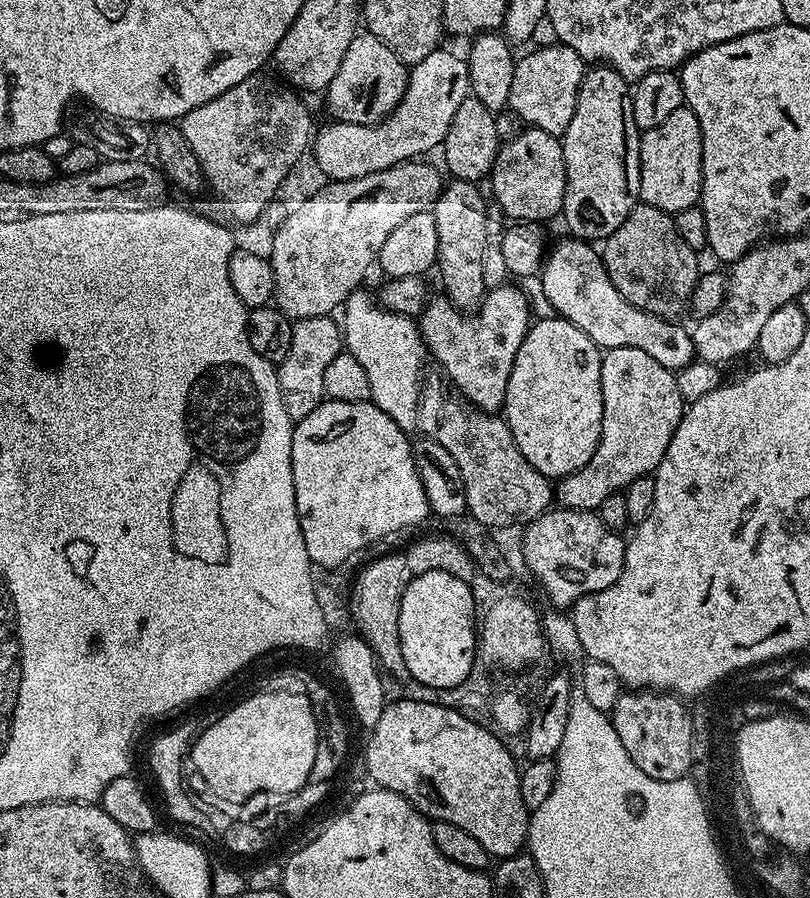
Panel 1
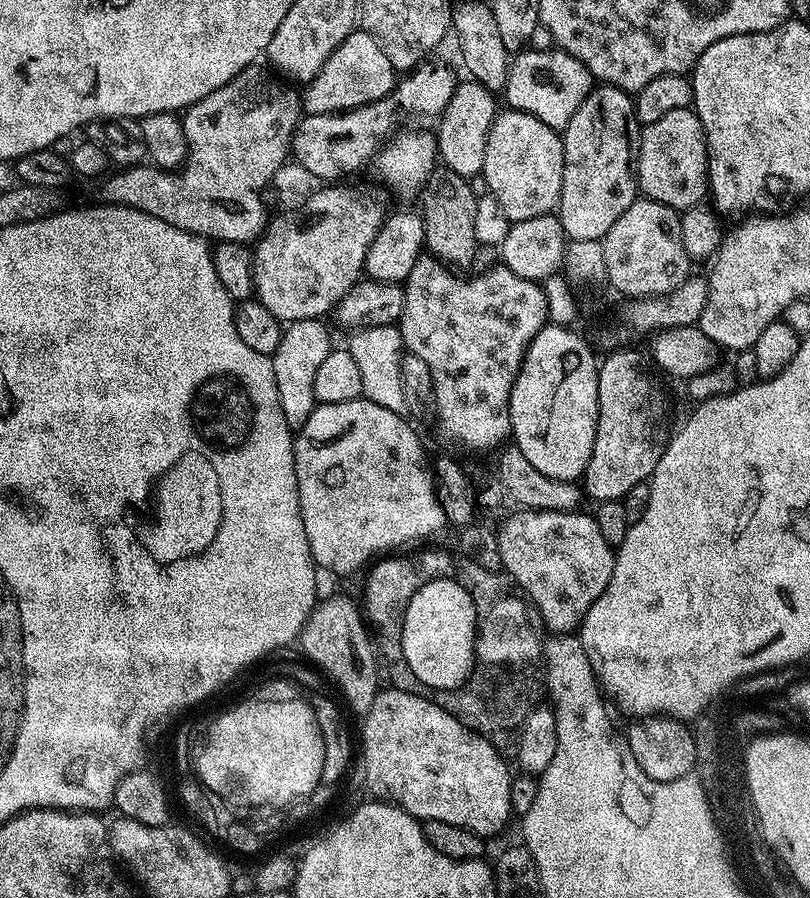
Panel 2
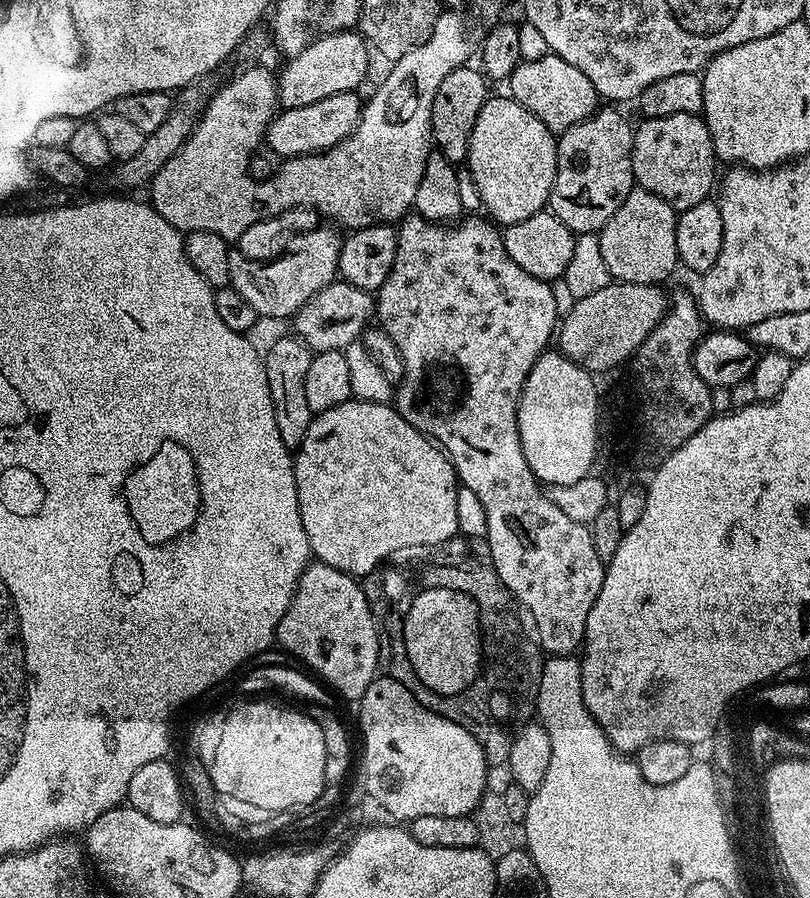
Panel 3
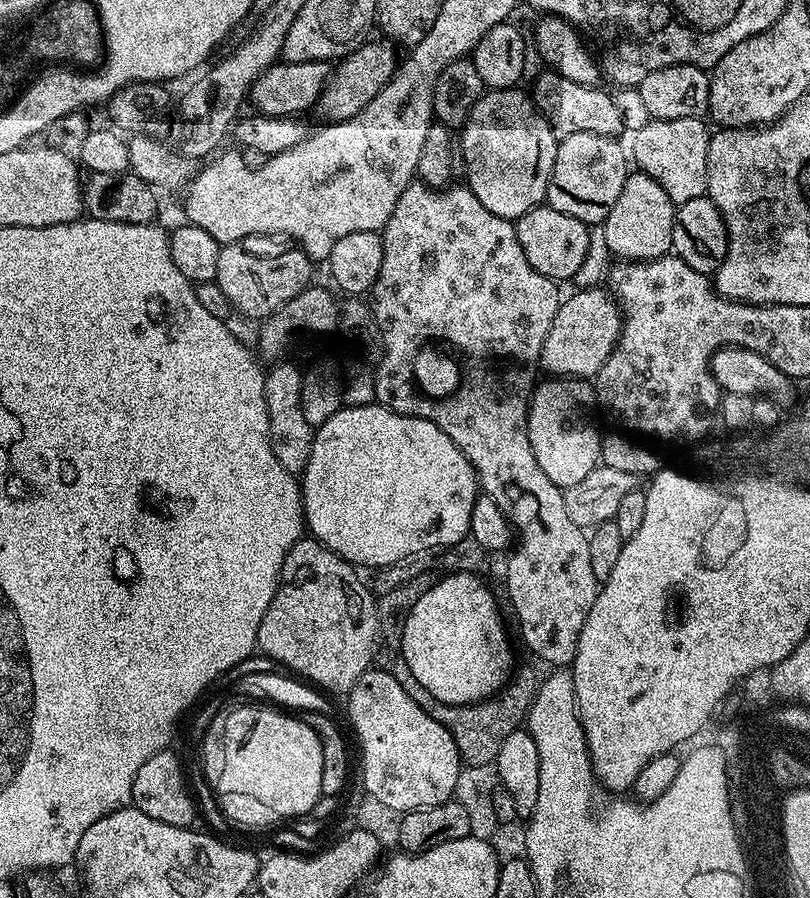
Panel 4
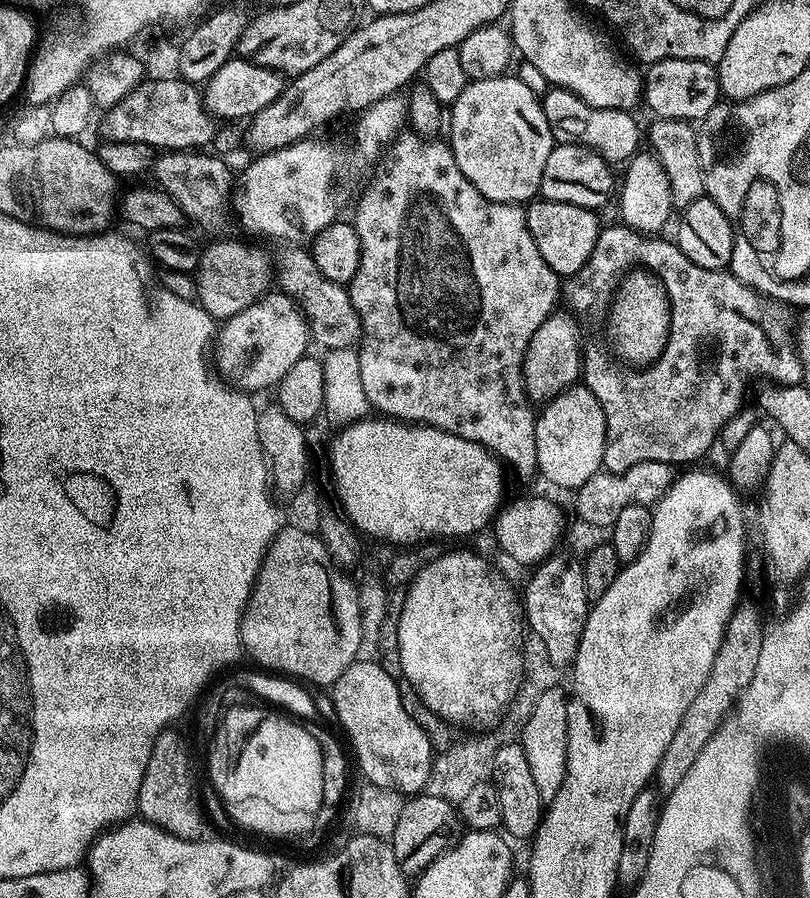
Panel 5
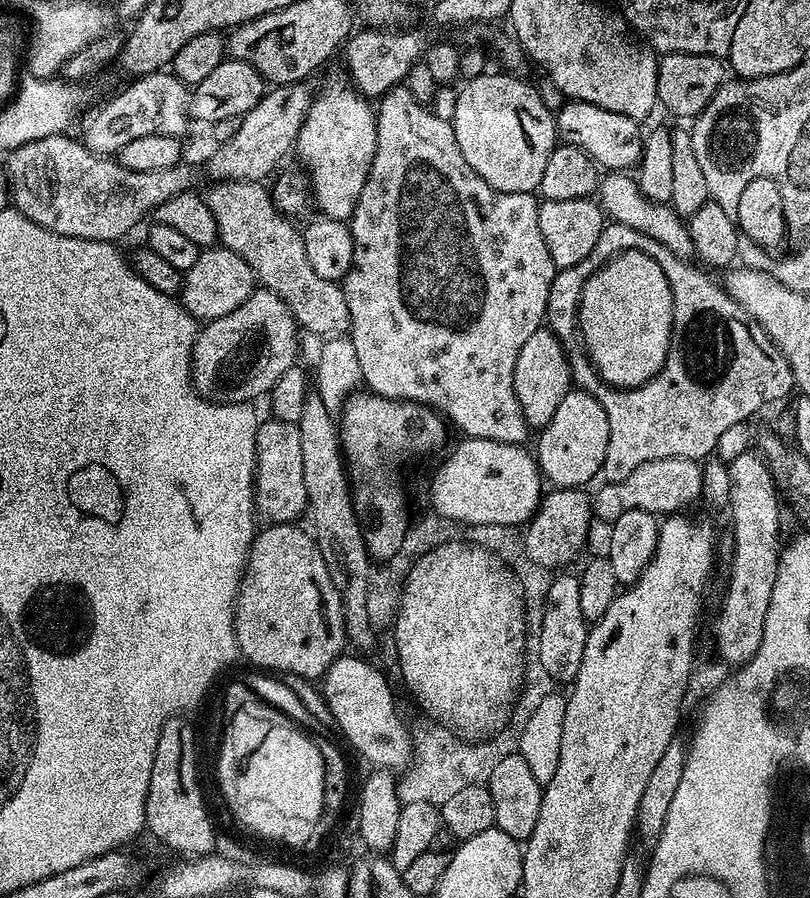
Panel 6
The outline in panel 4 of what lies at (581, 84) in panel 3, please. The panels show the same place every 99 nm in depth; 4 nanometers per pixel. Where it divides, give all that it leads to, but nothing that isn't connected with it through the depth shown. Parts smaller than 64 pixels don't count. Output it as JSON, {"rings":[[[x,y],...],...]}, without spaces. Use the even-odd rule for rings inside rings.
{"rings":[[[545,70],[540,73],[531,88],[532,103],[536,105],[537,112],[543,116],[557,138],[579,132],[614,137],[621,135],[620,131],[624,128],[624,116],[620,113],[619,106],[612,101],[611,94],[603,92],[603,87],[570,82],[570,78],[562,78],[562,74]]]}

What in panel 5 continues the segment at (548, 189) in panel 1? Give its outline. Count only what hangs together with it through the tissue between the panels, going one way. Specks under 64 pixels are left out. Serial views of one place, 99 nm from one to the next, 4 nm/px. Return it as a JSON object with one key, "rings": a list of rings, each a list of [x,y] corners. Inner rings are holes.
{"rings":[[[515,74],[473,80],[450,105],[450,112],[452,118],[450,114],[450,123],[446,132],[447,135],[452,135],[450,147],[458,162],[458,170],[466,174],[468,181],[487,200],[518,205],[531,201],[540,191],[542,170],[546,170],[546,158],[550,158],[550,150],[554,147],[544,106],[537,92],[525,86]]]}

